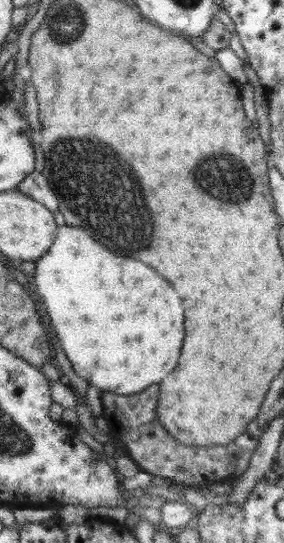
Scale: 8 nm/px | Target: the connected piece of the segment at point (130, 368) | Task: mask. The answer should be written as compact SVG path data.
M60 226L58 228L57 237L51 244L51 247L35 260L35 274L31 277L34 282L34 295L46 306L48 318L56 336L60 341L62 350L65 350L68 360L74 367L74 372L84 378L90 386L96 386L100 390L113 392L118 395L135 395L140 390L148 388L150 384L162 382L164 376L168 376L174 366L178 364L178 356L180 356L180 348L182 348L182 340L184 340L184 306L180 296L176 294L176 290L160 276L156 274L152 268L148 268L146 264L142 264L140 260L132 260L132 258L124 258L124 256L116 256L114 252L110 252L108 248L104 248L102 244L98 244L96 240L90 238L90 234L82 228L72 228L72 226Z

